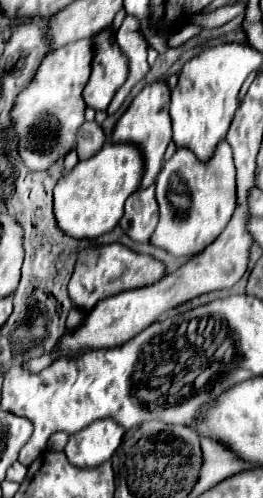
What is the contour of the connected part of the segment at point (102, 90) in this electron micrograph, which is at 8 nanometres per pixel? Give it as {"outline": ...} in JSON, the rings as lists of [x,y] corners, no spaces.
{"outline":[[[109,29],[95,35],[93,43],[95,43],[93,73],[85,85],[83,97],[87,107],[95,111],[105,111],[115,91],[125,83],[127,59],[123,57],[119,45],[111,41]]]}

